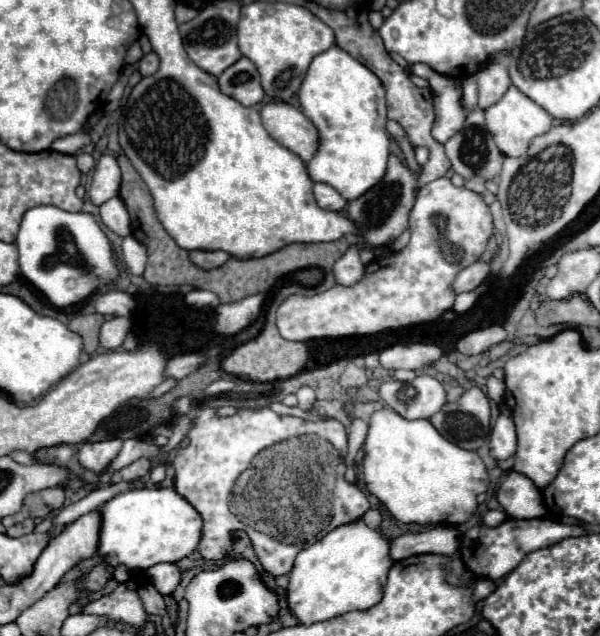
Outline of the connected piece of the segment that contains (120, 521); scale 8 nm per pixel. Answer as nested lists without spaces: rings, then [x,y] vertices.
[[[174,488],[128,490],[114,496],[102,506],[102,532],[100,532],[98,556],[102,556],[104,562],[110,566],[126,564],[128,568],[150,568],[160,562],[178,562],[190,556],[198,548],[200,540],[202,540],[202,516]]]

